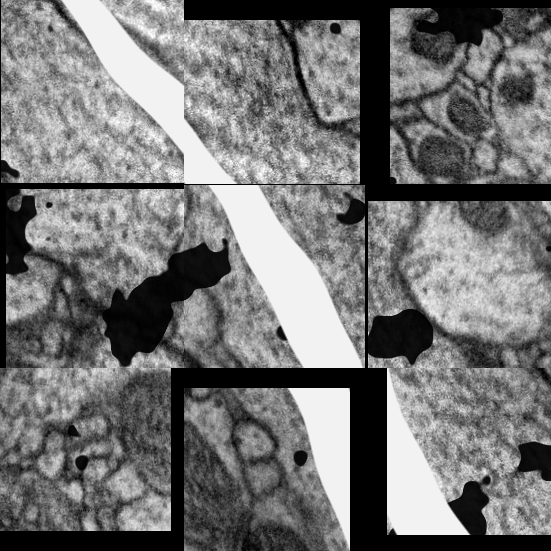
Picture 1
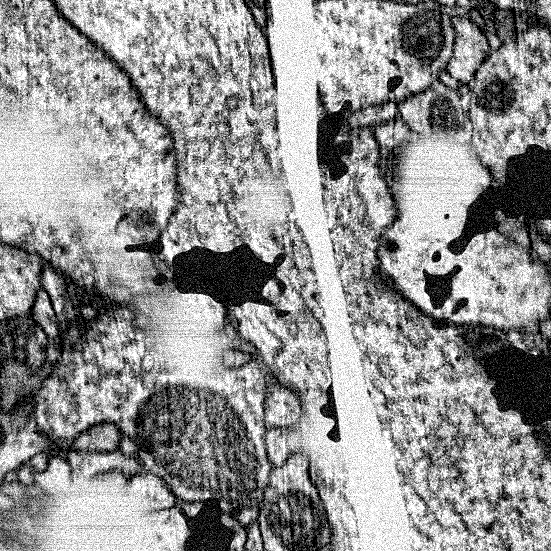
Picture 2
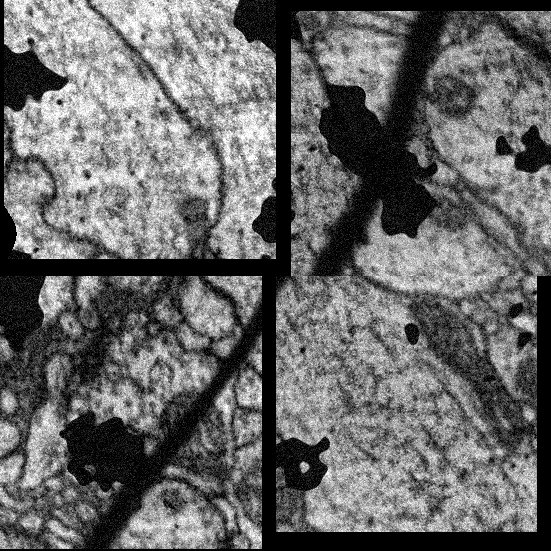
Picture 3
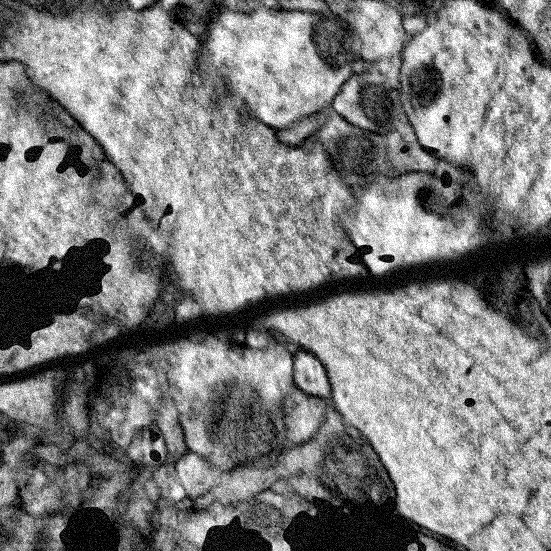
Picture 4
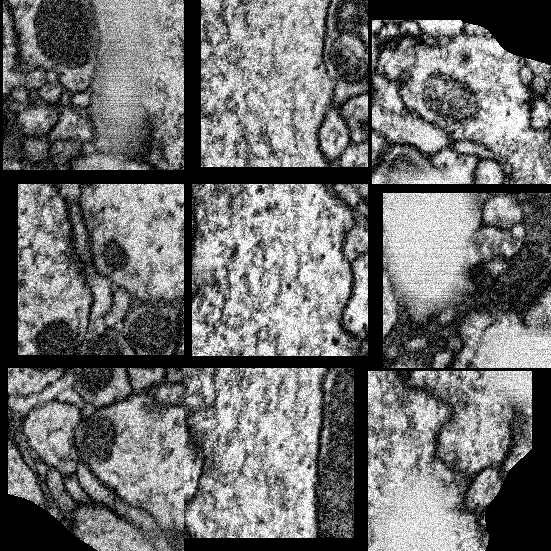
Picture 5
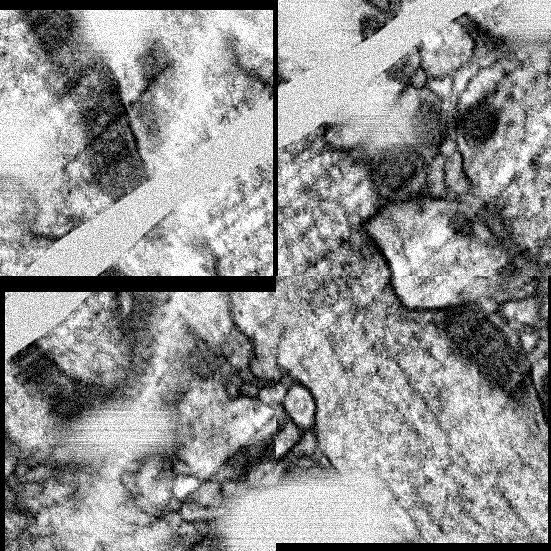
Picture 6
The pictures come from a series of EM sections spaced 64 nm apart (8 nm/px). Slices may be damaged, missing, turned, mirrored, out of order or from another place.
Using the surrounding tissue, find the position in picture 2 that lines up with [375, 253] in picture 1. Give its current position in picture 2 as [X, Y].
[358, 251]

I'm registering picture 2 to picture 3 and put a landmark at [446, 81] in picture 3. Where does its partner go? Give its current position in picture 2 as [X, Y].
[491, 85]

